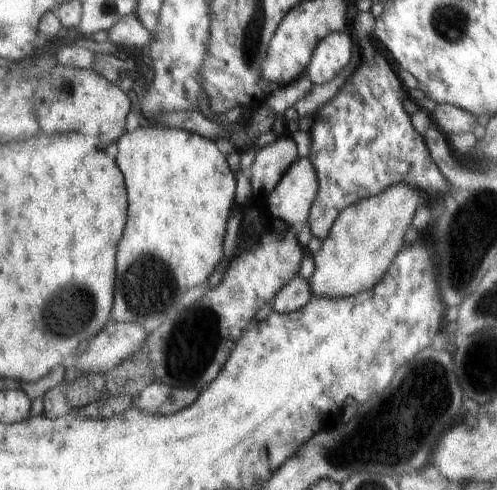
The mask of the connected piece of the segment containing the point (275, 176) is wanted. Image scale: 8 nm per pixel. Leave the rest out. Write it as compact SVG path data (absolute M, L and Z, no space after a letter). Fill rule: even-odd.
M278 136L273 143L257 148L257 156L250 168L251 192L271 192L298 158L298 148L292 137Z

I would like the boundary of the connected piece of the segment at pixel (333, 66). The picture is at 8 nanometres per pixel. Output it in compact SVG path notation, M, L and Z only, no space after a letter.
M351 32L330 33L316 43L305 77L312 84L325 84L346 69L352 60L354 37Z

